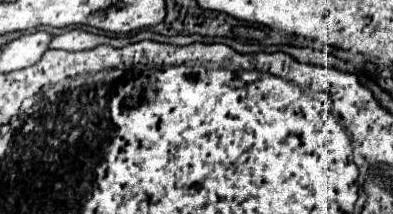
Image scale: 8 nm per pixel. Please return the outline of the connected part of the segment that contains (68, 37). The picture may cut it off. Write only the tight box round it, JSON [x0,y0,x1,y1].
[50,29,158,51]

